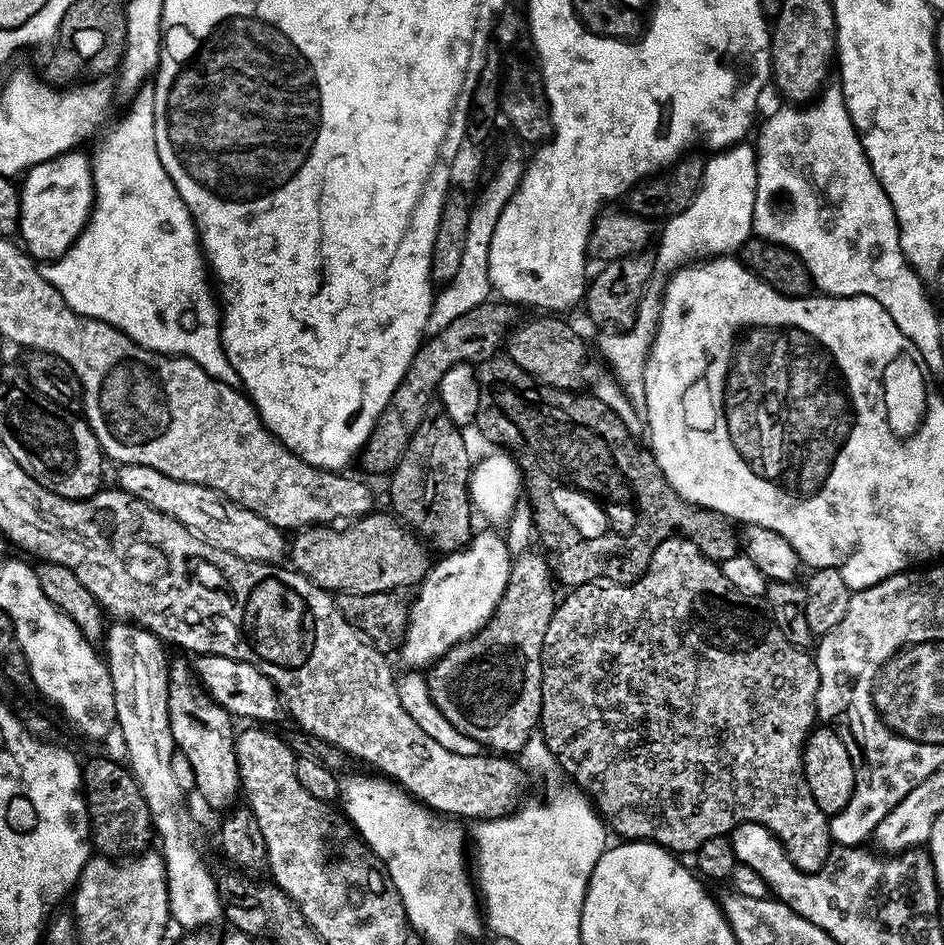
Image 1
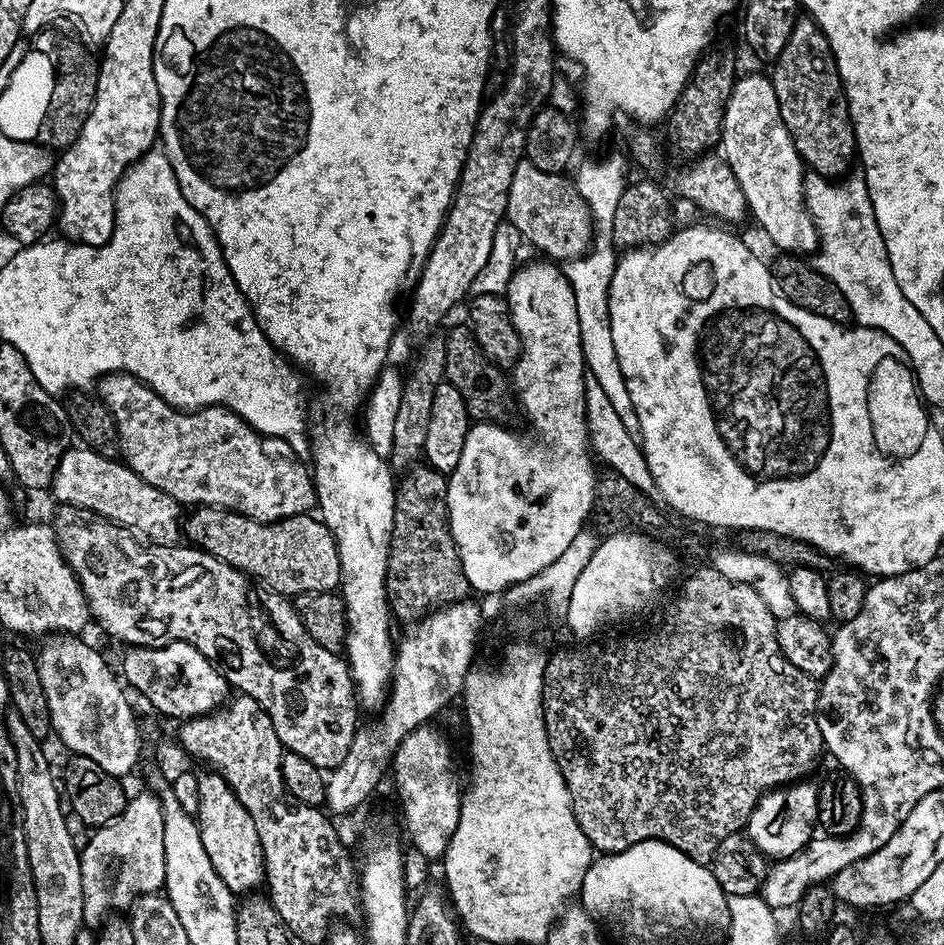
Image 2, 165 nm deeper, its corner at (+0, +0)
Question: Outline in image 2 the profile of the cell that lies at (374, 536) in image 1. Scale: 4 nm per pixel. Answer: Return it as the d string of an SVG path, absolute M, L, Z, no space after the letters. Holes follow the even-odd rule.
M200 506L193 512L196 513L188 520L191 543L225 560L253 581L263 582L271 591L294 598L303 592L331 592L337 587L336 540L323 520L315 515L288 516L285 520L261 524L239 512L215 506Z

